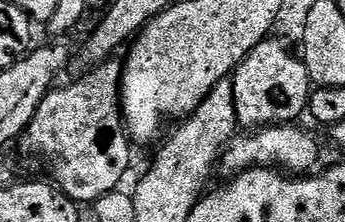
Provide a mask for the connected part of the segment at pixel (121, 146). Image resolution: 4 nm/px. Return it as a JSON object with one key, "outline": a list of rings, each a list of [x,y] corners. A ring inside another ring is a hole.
{"outline":[[[113,57],[107,63],[83,72],[84,79],[76,79],[65,87],[53,86],[52,90],[38,105],[30,125],[22,136],[22,144],[32,155],[37,155],[56,174],[55,186],[69,195],[78,205],[95,205],[102,196],[119,191],[119,181],[129,168],[134,143],[124,126],[122,110],[122,80],[124,69],[119,58]]]}

